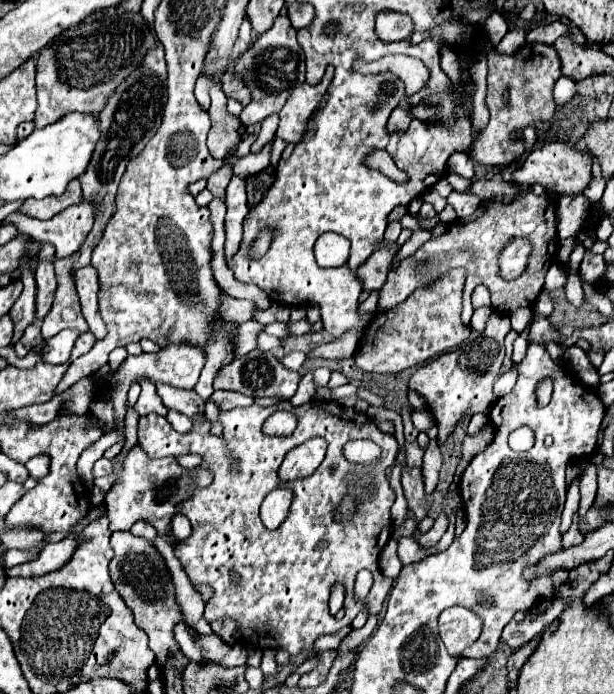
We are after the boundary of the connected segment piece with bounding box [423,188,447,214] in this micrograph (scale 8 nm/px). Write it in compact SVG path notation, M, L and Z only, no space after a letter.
M429 188L429 190L423 194L423 200L425 200L425 202L429 202L429 204L435 208L435 212L437 212L437 214L439 214L439 212L445 208L445 204L447 204L447 202L445 202L445 198L441 198L433 188Z

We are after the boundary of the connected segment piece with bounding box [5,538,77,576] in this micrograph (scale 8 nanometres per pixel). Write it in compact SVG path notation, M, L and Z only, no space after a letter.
M65 538L63 542L47 544L41 550L41 556L37 560L27 562L27 564L21 564L21 566L7 568L5 574L7 576L43 576L47 572L55 572L65 562L71 560L75 548L77 548L77 540L75 538Z

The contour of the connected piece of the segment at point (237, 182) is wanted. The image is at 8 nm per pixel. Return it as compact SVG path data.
M233 176L229 186L227 186L227 218L225 218L225 230L227 230L227 240L225 240L225 256L231 258L239 250L241 242L241 224L245 214L249 212L247 208L247 194L245 194L245 178L243 176Z

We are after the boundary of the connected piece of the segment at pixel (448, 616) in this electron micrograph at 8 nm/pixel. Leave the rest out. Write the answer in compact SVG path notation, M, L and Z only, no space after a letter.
M454 606L440 614L438 629L449 654L459 656L459 650L465 650L478 639L482 621L473 611Z

